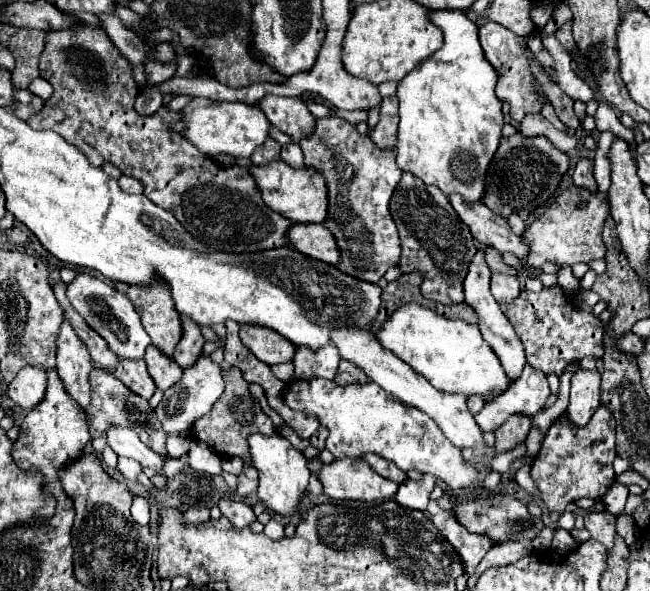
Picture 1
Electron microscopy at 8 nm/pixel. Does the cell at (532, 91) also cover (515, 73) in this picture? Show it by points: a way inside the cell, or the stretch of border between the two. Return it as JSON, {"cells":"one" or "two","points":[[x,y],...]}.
{"cells":"one","points":[[517,88]]}

